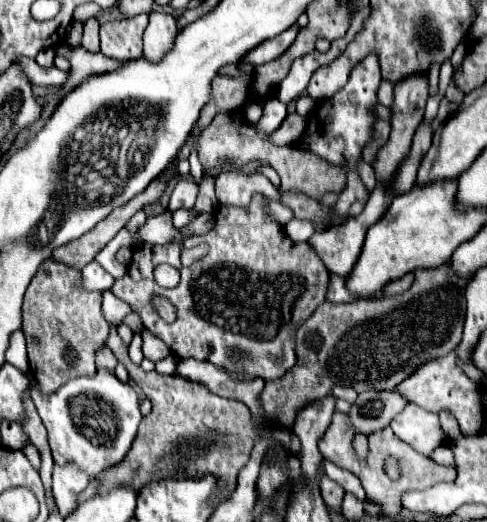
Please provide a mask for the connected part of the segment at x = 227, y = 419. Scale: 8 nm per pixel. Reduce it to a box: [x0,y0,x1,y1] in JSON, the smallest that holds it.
[98,326,258,500]

